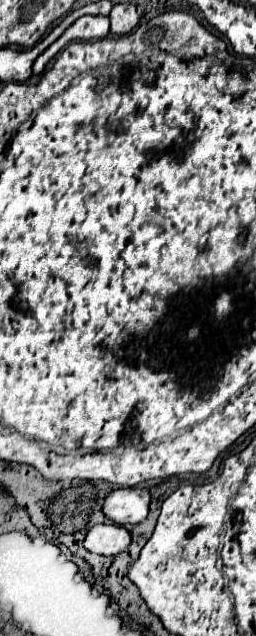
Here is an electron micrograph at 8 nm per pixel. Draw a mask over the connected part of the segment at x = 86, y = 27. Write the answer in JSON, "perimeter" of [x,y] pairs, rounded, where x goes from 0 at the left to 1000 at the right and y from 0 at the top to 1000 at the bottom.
{"perimeter":[[[320,25],[297,31],[203,72],[188,72],[133,97],[133,116],[156,116],[180,101],[273,66],[289,63],[383,63],[430,53],[430,28],[422,25]]]}

